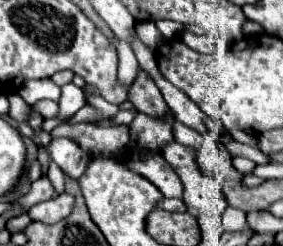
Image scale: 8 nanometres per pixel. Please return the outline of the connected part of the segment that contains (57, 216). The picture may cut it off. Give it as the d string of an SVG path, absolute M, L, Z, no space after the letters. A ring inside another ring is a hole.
M64 192L56 198L52 198L52 200L46 200L46 202L40 202L36 206L32 206L28 210L28 216L32 220L44 222L44 224L56 224L62 218L66 218L72 210L74 210L74 196Z

